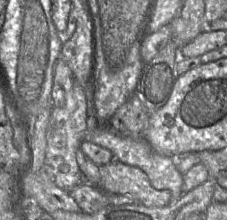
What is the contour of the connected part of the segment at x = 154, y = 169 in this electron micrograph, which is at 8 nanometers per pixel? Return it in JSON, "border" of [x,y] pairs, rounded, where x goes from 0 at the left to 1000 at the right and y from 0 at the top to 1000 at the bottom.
{"border":[[[463,564],[410,591],[388,586],[374,636],[480,677],[511,732],[617,764],[652,800],[674,855],[692,864],[744,864],[753,873],[744,923],[784,914],[806,882],[802,841],[811,795],[775,764],[775,718],[692,695],[634,627],[537,618],[471,573]]]}

